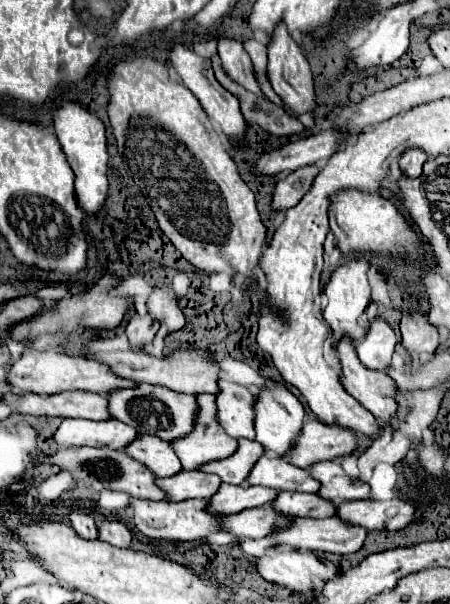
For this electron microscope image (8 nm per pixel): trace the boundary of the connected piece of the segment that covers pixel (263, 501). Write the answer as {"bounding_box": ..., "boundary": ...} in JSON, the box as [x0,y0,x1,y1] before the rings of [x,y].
{"bounding_box":[211,484,277,514],"boundary":[[[221,484],[219,492],[211,498],[211,510],[221,514],[237,514],[241,510],[267,506],[277,498],[277,490],[265,486],[231,486]]]}

